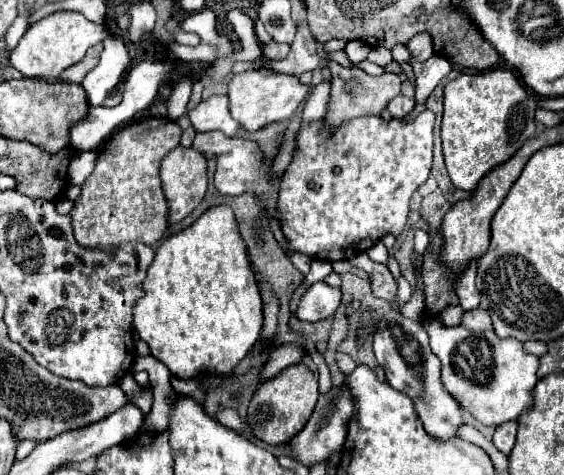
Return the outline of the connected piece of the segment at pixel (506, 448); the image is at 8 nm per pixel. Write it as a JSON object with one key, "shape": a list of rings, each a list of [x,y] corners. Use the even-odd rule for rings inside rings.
{"shape":[[[515,420],[505,422],[505,424],[499,424],[499,426],[495,428],[493,444],[497,446],[499,452],[503,452],[505,456],[509,456],[513,444],[515,444],[515,434],[517,434],[517,422],[515,422]]]}

